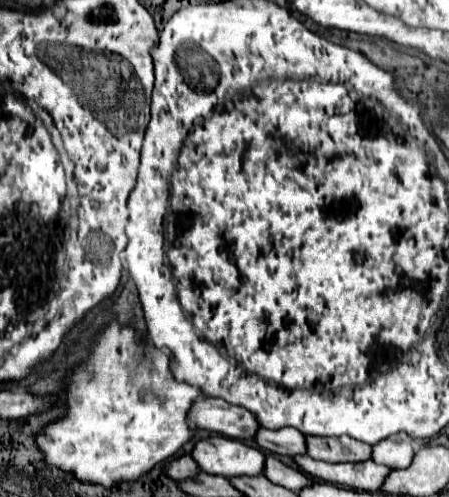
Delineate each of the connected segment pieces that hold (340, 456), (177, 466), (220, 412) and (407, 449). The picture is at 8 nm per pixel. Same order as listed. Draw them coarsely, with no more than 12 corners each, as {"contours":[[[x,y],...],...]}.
{"contours":[[[309,435],[307,455],[327,463],[371,459],[371,445]],[[191,455],[171,461],[165,471],[171,479],[195,479],[201,467]],[[213,397],[195,401],[189,417],[201,429],[253,441],[255,415]],[[395,433],[373,445],[373,461],[393,469],[409,467],[413,439]]]}

